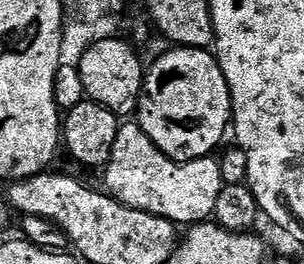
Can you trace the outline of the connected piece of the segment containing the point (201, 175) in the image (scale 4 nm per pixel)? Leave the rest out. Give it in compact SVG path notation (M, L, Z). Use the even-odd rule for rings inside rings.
M129 121L120 124L118 136L115 137L114 149L111 151L110 159L103 171L106 183L104 186L107 188L108 194L128 207L170 219L172 223L178 225L196 225L206 222L214 214L223 186L220 162L216 158L206 157L192 159L189 163L179 163L176 159L164 155L153 144L151 137L147 137L147 133L141 128L140 122L127 122Z

